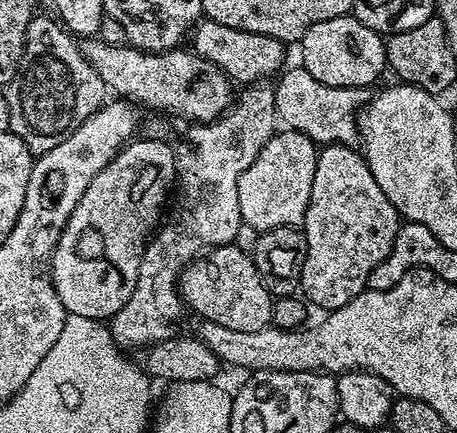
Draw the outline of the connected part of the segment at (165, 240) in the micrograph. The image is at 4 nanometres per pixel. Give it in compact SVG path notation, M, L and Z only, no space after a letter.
M254 83L242 88L236 94L235 103L230 105L216 121L193 123L188 126L185 142L182 143L181 149L179 145L176 150L175 201L177 197L177 206L173 210L172 208L168 210L163 224L156 230L152 240L146 244L145 254L139 263L139 279L135 283L135 291L131 291L131 299L123 303L123 311L119 311L111 319L113 340L122 350L141 351L174 336L173 321L179 320L181 312L186 312L187 309L185 302L181 300L179 288L181 273L185 270L185 266L214 245L234 244L236 232L242 223L239 211L239 175L243 175L243 171L247 171L247 167L255 163L259 151L279 129L273 90L274 86L269 83Z

